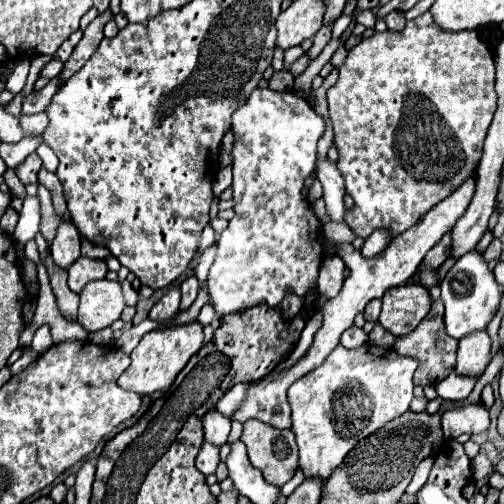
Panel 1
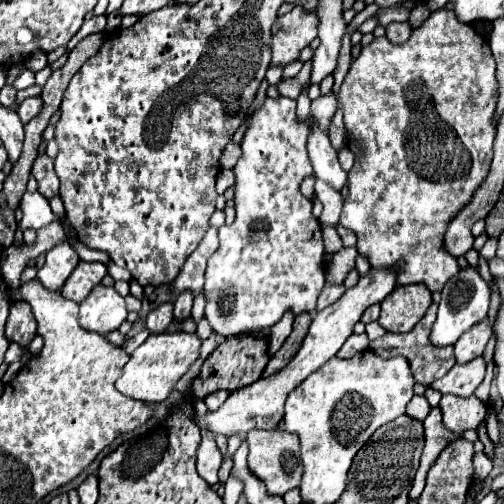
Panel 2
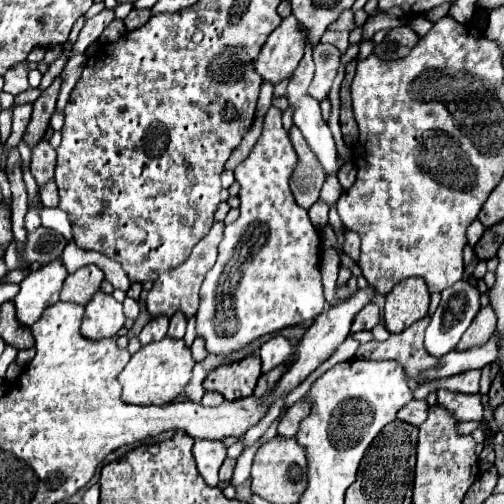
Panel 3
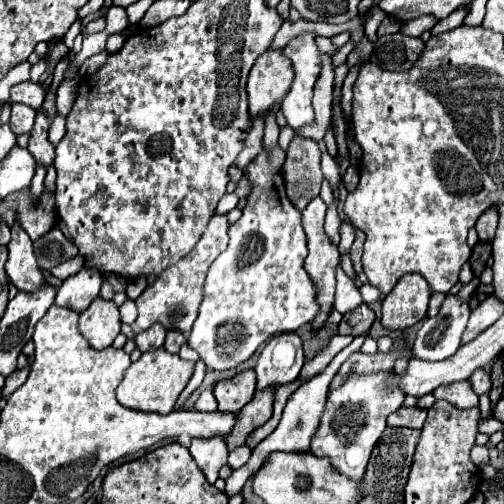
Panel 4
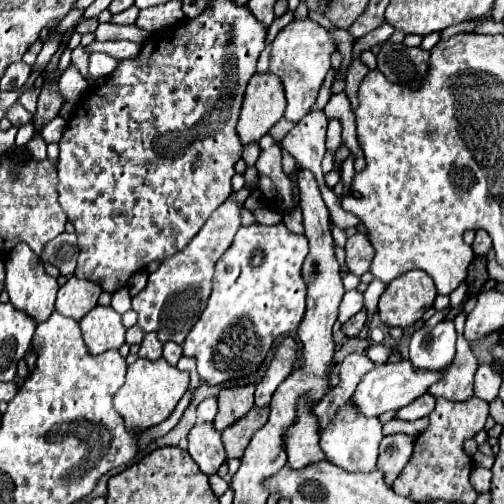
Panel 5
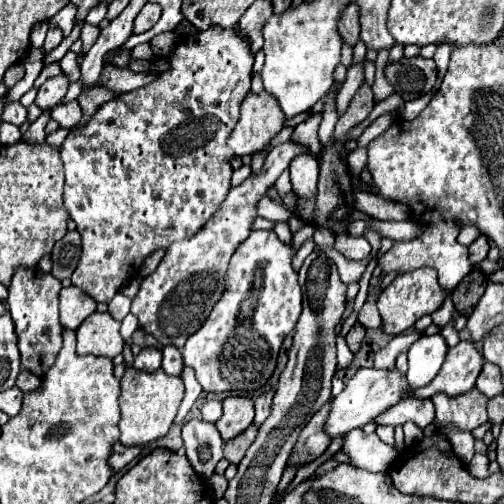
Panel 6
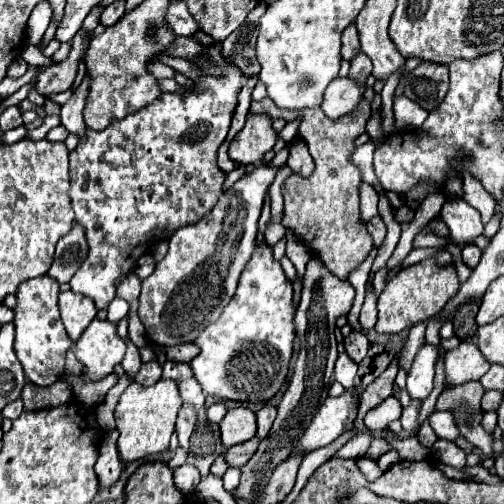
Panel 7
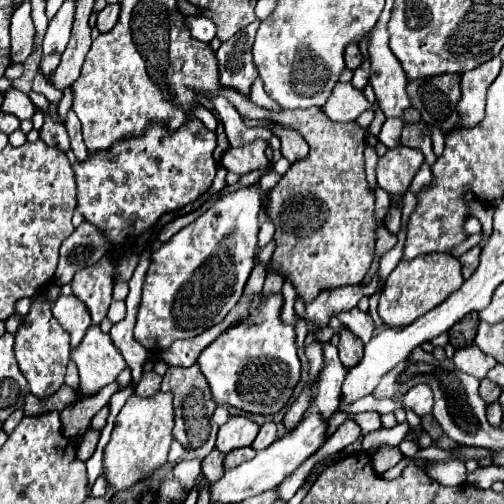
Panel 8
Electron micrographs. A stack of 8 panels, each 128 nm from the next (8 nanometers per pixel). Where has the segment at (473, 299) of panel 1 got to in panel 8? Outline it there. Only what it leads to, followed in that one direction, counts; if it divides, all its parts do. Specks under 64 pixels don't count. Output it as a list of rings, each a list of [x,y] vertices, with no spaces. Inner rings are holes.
[[[418,384],[410,388],[404,396],[404,408],[414,410],[418,416],[432,412],[432,390],[428,384]]]

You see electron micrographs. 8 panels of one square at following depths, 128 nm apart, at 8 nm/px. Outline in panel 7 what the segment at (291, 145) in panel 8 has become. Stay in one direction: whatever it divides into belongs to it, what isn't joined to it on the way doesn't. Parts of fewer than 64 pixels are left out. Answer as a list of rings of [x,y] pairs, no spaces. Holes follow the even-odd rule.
[[[296,142],[290,148],[290,156],[288,156],[286,164],[292,168],[292,172],[300,174],[302,178],[310,178],[314,172],[314,160],[312,160],[308,146],[304,142]]]

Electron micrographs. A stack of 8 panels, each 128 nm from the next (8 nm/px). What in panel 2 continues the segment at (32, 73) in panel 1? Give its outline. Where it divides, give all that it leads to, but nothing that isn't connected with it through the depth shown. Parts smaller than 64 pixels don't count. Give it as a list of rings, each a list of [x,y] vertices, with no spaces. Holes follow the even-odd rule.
[[[36,50],[30,54],[28,60],[25,62],[25,65],[28,69],[37,73],[48,65],[47,54],[41,50]]]

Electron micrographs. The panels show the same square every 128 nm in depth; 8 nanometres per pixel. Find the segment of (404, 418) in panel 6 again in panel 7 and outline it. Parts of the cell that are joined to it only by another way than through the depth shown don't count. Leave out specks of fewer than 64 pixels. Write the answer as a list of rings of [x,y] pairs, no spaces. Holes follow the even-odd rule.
[[[388,396],[382,404],[378,404],[376,408],[372,408],[366,414],[364,424],[370,430],[386,430],[390,422],[394,422],[394,420],[400,418],[400,414],[402,414],[402,404],[398,402],[398,398]],[[424,420],[424,422],[422,422],[422,426],[420,426],[420,444],[422,444],[422,446],[426,446],[426,448],[432,448],[436,440],[438,440],[438,438],[436,438],[434,430],[430,428],[428,420]]]

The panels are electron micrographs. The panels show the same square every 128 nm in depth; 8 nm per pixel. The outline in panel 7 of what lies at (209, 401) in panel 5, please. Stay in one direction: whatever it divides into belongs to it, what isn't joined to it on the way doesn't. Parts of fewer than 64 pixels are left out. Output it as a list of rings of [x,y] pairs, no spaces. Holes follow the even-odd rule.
[[[214,402],[208,410],[206,410],[206,416],[208,416],[208,422],[220,422],[226,414],[226,406],[220,404],[220,402]]]

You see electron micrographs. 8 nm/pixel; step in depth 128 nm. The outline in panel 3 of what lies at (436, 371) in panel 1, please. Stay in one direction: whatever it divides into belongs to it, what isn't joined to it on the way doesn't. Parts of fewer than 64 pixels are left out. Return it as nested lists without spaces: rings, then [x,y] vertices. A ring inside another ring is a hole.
[[[424,316],[404,332],[390,334],[390,338],[384,342],[372,340],[368,344],[362,344],[356,352],[356,358],[398,360],[408,372],[408,378],[412,378],[414,382],[420,382],[426,376],[426,372],[436,368],[442,360],[442,358],[430,356],[424,348],[424,330],[428,324],[430,324],[430,316]]]

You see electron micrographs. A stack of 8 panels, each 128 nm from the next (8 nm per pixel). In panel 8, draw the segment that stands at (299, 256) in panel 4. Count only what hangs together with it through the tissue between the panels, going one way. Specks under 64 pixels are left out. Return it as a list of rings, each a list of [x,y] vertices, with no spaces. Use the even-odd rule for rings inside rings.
[[[262,292],[254,294],[252,300],[248,302],[248,316],[242,318],[240,322],[228,326],[204,352],[198,356],[198,366],[202,374],[208,380],[210,392],[214,402],[218,404],[228,404],[234,406],[242,412],[252,412],[252,414],[264,414],[270,416],[278,412],[288,400],[292,398],[294,386],[300,380],[300,360],[296,354],[296,334],[292,324],[284,324],[280,314],[282,314],[282,292],[264,296]]]

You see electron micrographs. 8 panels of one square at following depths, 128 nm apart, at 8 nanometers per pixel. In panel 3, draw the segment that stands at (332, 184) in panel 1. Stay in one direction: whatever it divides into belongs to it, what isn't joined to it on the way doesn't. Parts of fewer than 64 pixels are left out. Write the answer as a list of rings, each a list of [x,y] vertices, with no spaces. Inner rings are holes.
[[[306,44],[304,58],[300,60],[298,68],[294,70],[294,76],[292,76],[290,84],[288,84],[288,92],[286,92],[286,96],[288,96],[288,102],[290,102],[290,106],[294,106],[294,108],[296,108],[296,112],[294,112],[294,124],[296,124],[296,126],[300,128],[300,132],[304,134],[304,138],[306,138],[308,146],[310,146],[310,148],[312,148],[312,152],[316,154],[316,158],[318,158],[318,162],[322,164],[324,172],[326,172],[326,174],[338,174],[338,170],[340,170],[340,164],[338,164],[338,152],[336,152],[336,144],[334,144],[332,132],[330,132],[330,128],[328,128],[326,120],[322,118],[320,104],[318,104],[318,102],[316,102],[316,100],[314,100],[314,98],[308,94],[308,86],[310,86],[310,80],[312,80],[312,76],[314,76],[312,48],[310,48],[310,44]]]

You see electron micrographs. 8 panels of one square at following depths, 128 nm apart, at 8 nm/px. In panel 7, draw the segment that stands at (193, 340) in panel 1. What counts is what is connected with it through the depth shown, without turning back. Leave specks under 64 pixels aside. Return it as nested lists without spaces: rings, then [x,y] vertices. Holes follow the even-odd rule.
[[[160,378],[154,386],[142,386],[138,382],[130,382],[130,386],[122,392],[114,412],[116,428],[120,432],[120,438],[118,438],[120,458],[124,462],[134,462],[168,448],[180,404],[182,400],[174,380]]]

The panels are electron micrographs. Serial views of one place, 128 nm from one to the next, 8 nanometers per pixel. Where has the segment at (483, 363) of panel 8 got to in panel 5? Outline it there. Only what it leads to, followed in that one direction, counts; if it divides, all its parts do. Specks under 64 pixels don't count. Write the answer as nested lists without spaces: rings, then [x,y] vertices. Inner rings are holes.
[[[463,312],[454,318],[458,332],[456,358],[448,366],[444,378],[440,382],[432,384],[432,388],[428,388],[428,394],[436,396],[436,398],[444,396],[446,400],[452,400],[452,402],[466,402],[474,396],[472,394],[472,382],[474,382],[478,362],[470,350],[470,344],[464,340],[463,332],[466,318],[467,315]]]

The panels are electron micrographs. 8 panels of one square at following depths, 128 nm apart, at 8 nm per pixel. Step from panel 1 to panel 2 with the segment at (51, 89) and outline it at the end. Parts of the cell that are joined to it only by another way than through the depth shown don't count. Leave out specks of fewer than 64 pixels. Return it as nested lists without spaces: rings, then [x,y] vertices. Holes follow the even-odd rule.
[[[36,96],[36,98],[26,98],[20,108],[18,108],[18,116],[24,124],[28,124],[32,118],[36,118],[40,114],[40,108],[42,108],[42,98]]]

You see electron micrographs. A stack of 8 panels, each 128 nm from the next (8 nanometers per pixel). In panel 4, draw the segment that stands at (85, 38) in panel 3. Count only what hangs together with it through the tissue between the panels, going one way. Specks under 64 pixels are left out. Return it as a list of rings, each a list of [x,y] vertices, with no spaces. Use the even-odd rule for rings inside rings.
[[[106,18],[90,20],[90,22],[82,28],[82,36],[90,36],[90,34],[96,34],[96,32],[102,32],[104,28],[106,28]]]

